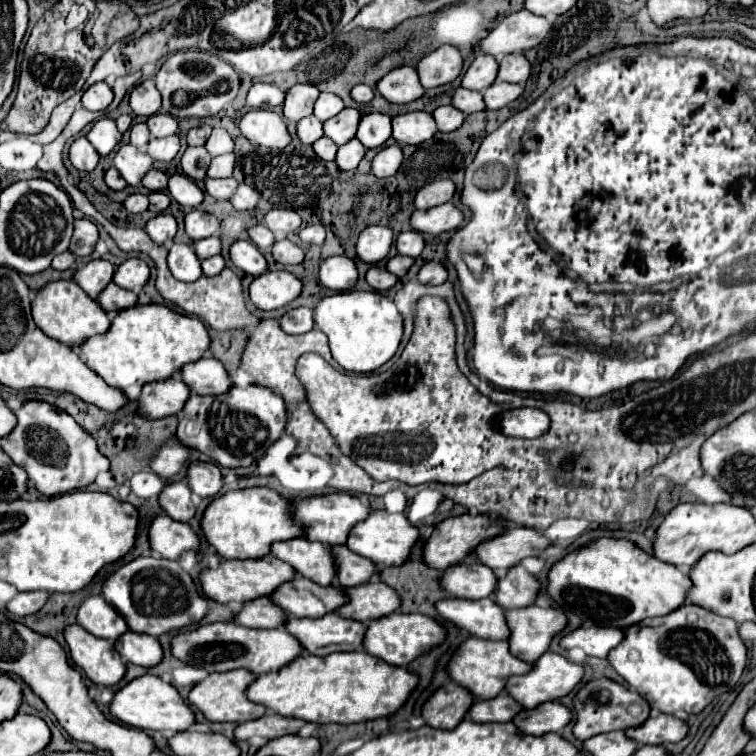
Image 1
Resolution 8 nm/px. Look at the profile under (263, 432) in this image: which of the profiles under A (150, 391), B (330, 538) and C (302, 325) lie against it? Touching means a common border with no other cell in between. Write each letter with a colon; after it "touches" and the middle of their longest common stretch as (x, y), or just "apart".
A: touches (184, 404)
B: apart
C: apart

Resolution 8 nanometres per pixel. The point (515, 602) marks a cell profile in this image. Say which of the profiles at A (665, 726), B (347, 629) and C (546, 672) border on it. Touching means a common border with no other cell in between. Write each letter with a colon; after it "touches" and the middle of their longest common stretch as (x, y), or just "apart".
A: apart
B: apart
C: apart

